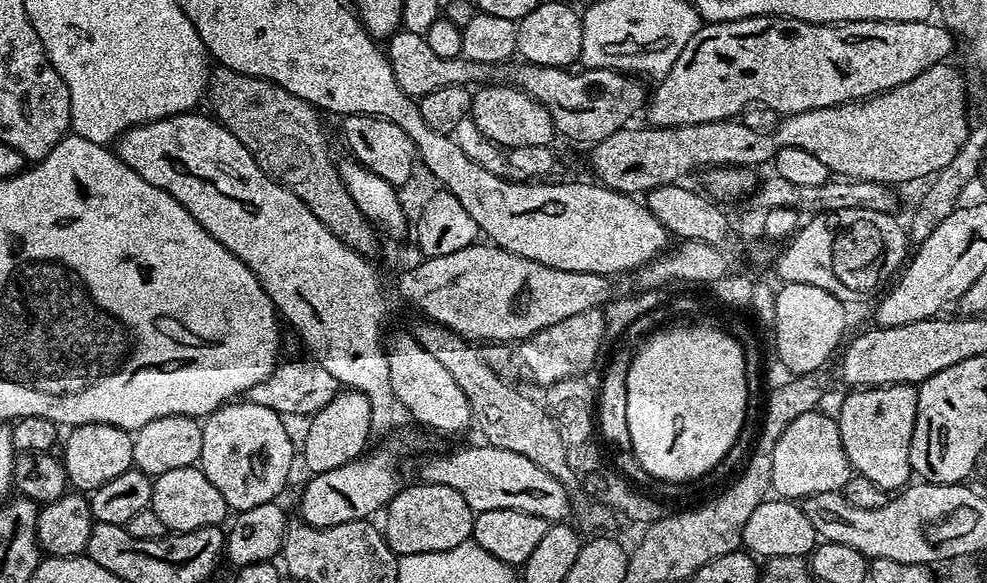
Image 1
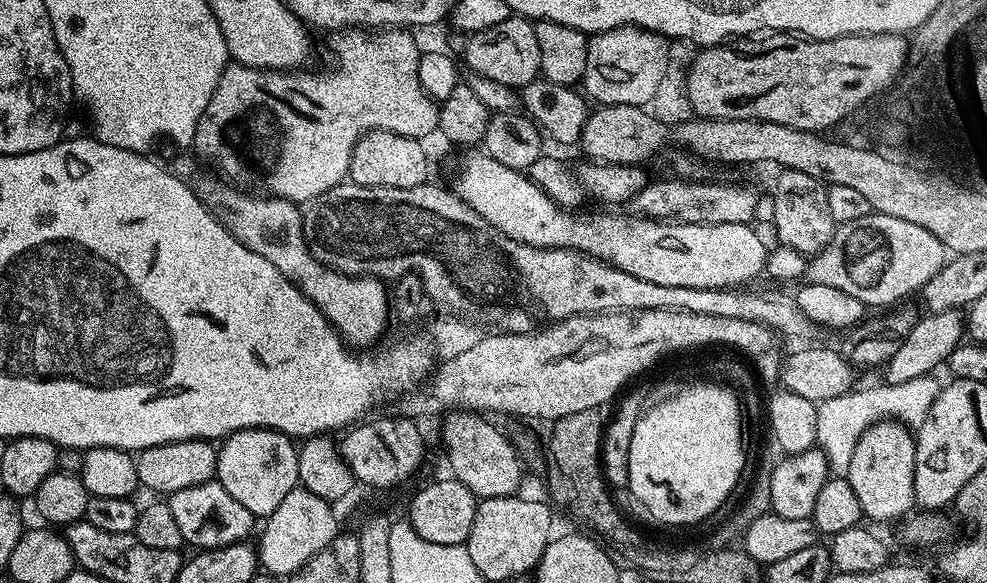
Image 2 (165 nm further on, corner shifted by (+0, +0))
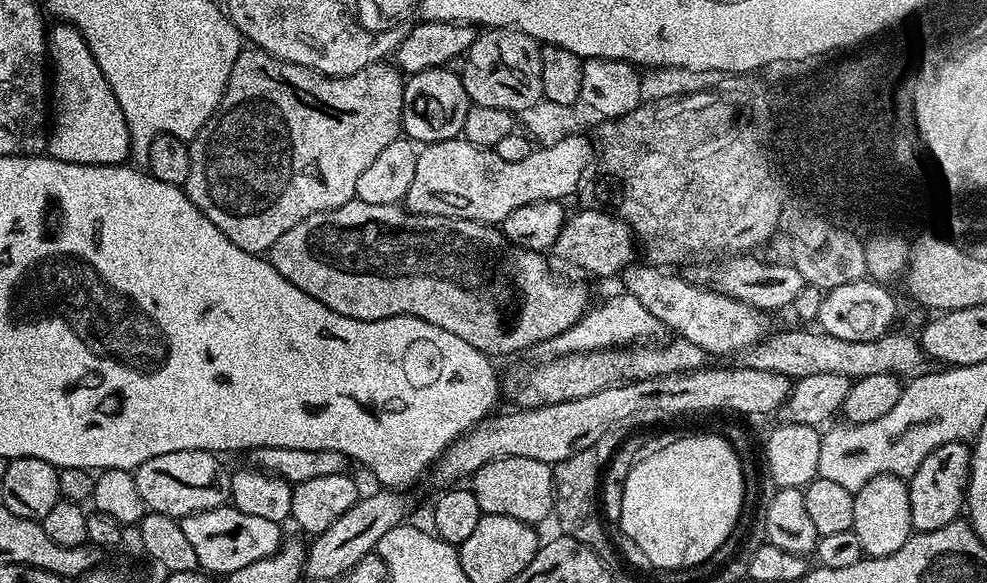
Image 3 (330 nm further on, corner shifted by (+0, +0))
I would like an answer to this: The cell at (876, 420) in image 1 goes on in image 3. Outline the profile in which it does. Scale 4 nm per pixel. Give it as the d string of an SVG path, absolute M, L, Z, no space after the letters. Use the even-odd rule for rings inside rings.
M889 472L870 478L866 486L854 494L852 532L858 534L858 542L862 542L865 557L885 556L894 554L894 550L900 550L914 534L907 483Z

